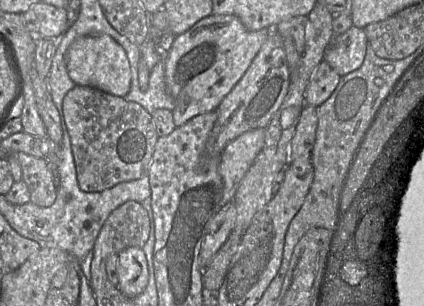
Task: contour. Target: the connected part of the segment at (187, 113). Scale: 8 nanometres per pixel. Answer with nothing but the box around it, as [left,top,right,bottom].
[163,14,270,127]

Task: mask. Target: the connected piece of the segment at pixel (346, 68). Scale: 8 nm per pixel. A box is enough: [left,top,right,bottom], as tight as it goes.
[324,26,367,76]

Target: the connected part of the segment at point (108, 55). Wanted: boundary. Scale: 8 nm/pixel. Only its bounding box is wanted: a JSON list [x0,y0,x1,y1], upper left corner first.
[65,35,131,97]

